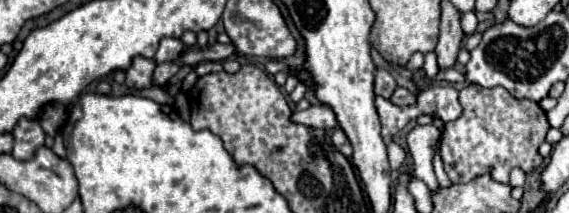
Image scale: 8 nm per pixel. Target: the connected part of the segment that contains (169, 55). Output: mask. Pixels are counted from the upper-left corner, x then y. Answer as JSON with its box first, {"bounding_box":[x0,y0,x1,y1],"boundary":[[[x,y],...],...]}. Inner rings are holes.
{"bounding_box":[156,39,184,63],"boundary":[[[162,39],[160,47],[156,51],[156,63],[164,63],[164,61],[174,61],[176,57],[180,57],[180,53],[184,51],[184,43],[180,39]]]}

